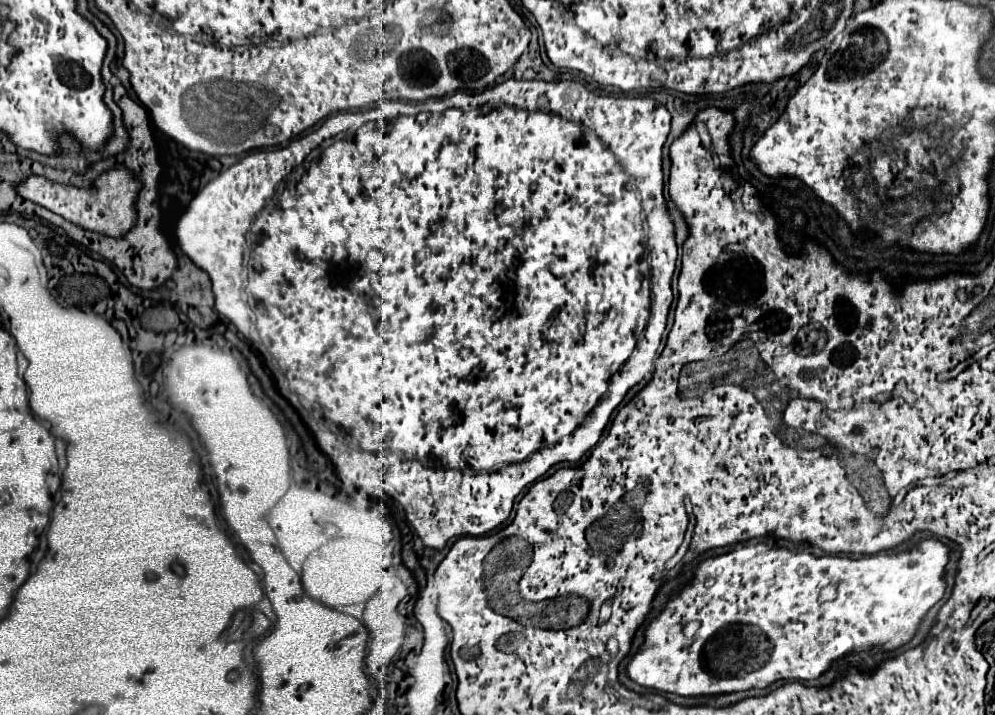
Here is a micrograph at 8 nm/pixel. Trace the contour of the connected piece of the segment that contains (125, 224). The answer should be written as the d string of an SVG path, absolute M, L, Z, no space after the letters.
M111 170L111 172L103 174L101 178L97 178L95 188L91 188L91 190L63 186L63 184L51 184L41 176L29 176L25 182L21 182L17 192L23 198L37 202L39 206L63 216L65 220L69 220L85 230L93 230L93 232L107 234L107 236L121 236L135 222L133 200L137 198L137 190L139 190L137 186L141 186L141 184L127 170Z

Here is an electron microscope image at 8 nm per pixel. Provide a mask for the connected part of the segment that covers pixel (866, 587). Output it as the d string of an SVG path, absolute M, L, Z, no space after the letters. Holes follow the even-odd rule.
M935 537L929 540L923 540L921 544L917 544L915 548L907 550L907 552L899 552L899 554L891 554L882 552L875 555L864 555L860 558L847 557L847 555L835 556L813 556L811 552L797 552L797 550L787 550L787 548L779 548L772 542L758 542L756 539L747 541L743 545L737 546L733 552L715 556L715 558L707 558L699 564L697 574L693 578L693 582L689 586L681 586L671 600L667 602L667 606L663 608L663 612L649 624L647 632L645 632L645 642L641 646L641 650L633 656L633 660L627 666L627 674L631 680L635 680L641 686L647 688L655 688L661 692L675 692L681 696L709 696L709 694L723 694L723 692L735 692L735 690L749 690L749 688L767 688L771 686L775 680L813 680L819 678L833 660L845 656L847 652L875 652L875 650L895 650L899 646L903 646L905 642L909 642L913 638L913 634L917 632L923 616L927 614L927 610L939 602L943 598L945 592L945 582L943 582L943 570L945 564L949 560L949 548L943 546ZM833 584L837 588L837 598L831 602L819 602L819 592ZM691 620L699 620L701 626L697 630L697 634L689 640L683 636L683 624L691 622Z

